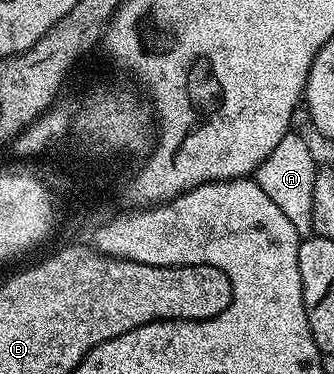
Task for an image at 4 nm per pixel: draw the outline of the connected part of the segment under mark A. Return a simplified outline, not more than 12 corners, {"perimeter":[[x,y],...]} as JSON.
{"perimeter":[[289,133],[255,171],[301,237],[312,235],[318,162]]}

